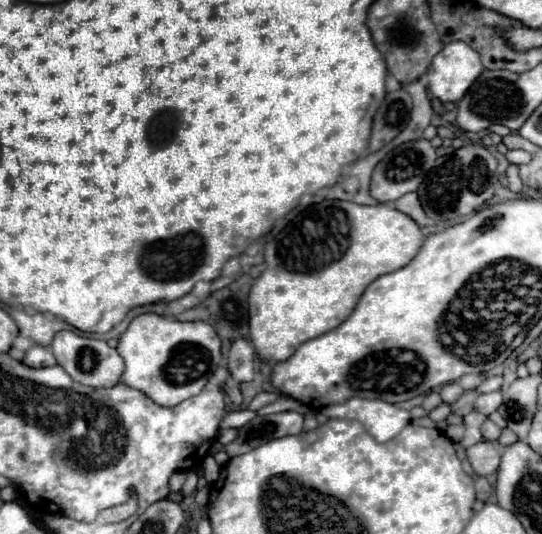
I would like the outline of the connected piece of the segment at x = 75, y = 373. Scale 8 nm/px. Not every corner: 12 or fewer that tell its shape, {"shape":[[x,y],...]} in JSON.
{"shape":[[60,331],[58,365],[78,383],[110,389],[124,361],[106,341]]}

